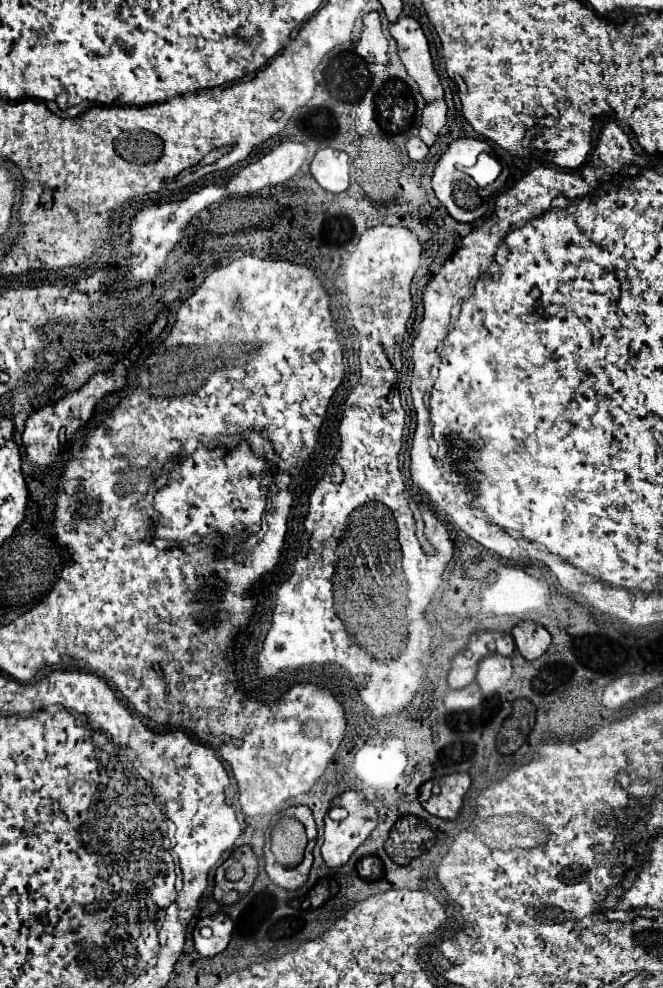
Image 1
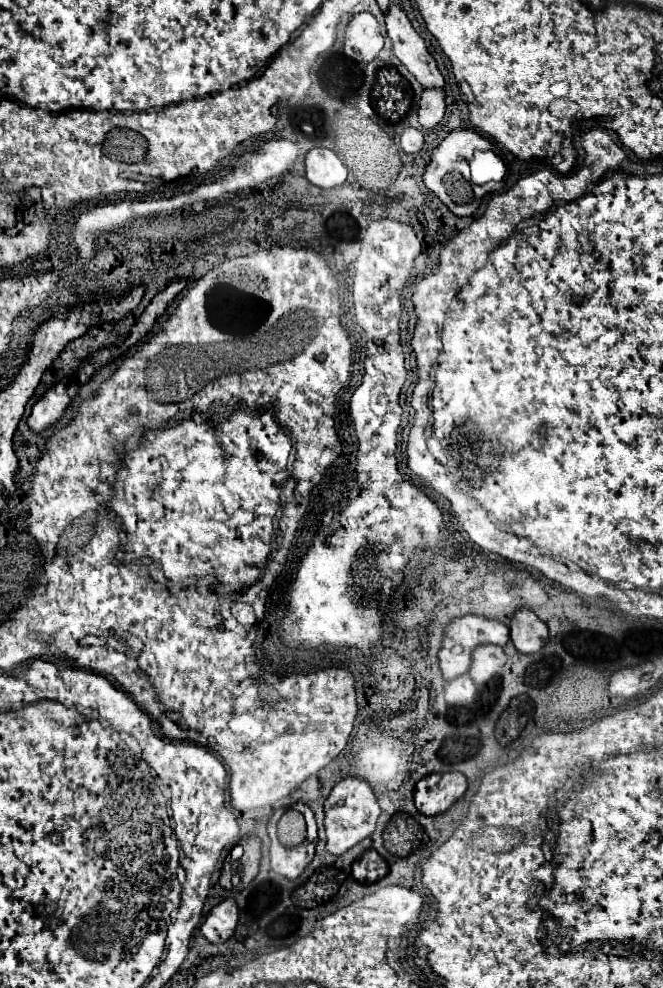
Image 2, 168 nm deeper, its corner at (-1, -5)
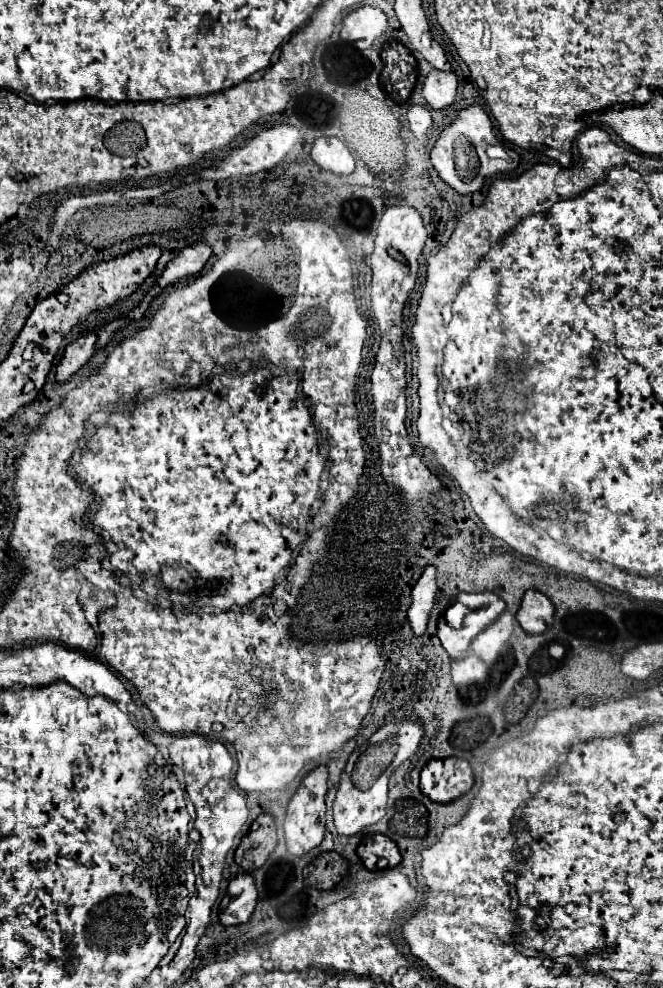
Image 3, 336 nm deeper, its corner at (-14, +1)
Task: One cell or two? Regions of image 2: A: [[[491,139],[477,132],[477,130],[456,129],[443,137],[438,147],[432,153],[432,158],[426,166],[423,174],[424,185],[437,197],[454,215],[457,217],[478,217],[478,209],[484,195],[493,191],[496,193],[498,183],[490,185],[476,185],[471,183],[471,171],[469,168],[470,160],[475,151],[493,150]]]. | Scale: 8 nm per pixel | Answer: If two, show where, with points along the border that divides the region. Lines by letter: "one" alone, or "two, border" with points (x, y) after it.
A: one

